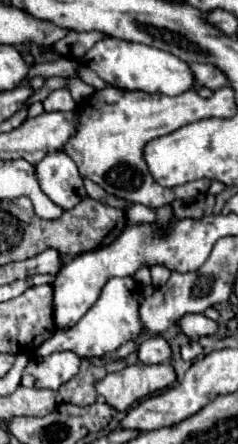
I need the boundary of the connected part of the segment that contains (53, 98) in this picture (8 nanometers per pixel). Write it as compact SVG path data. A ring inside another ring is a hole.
M54 90L44 100L44 106L46 106L46 112L52 112L52 110L74 110L76 102L72 100L72 96L70 96L68 90Z

